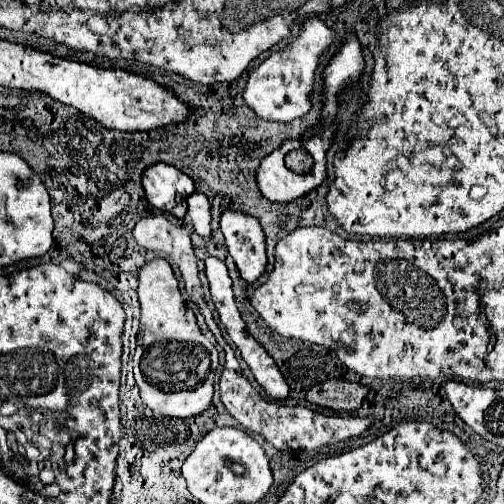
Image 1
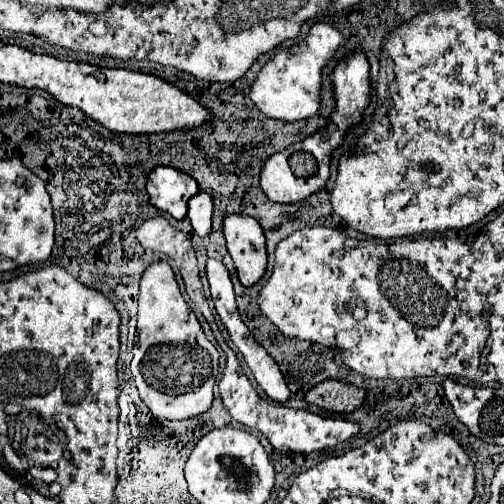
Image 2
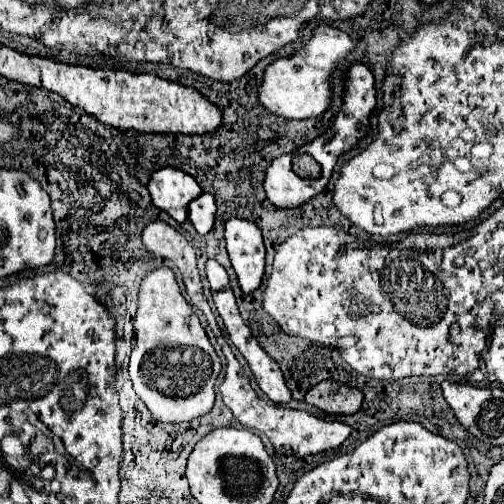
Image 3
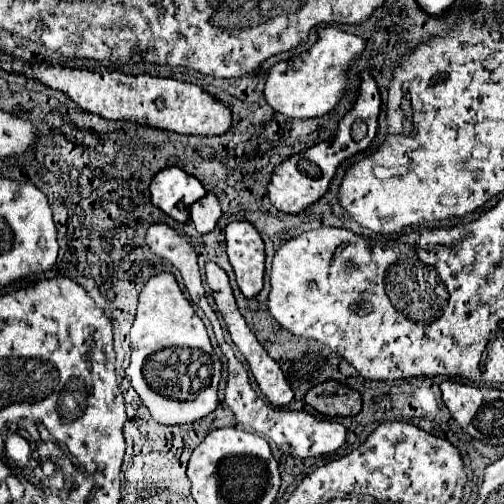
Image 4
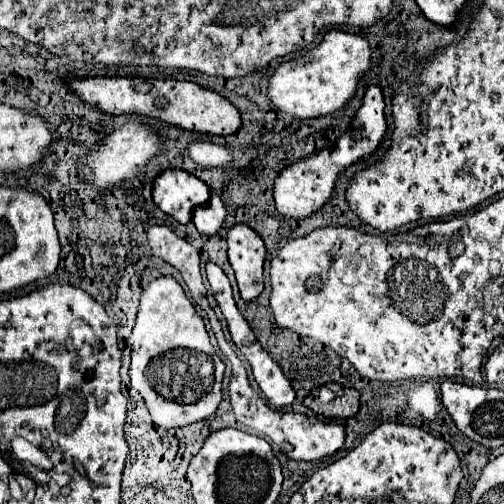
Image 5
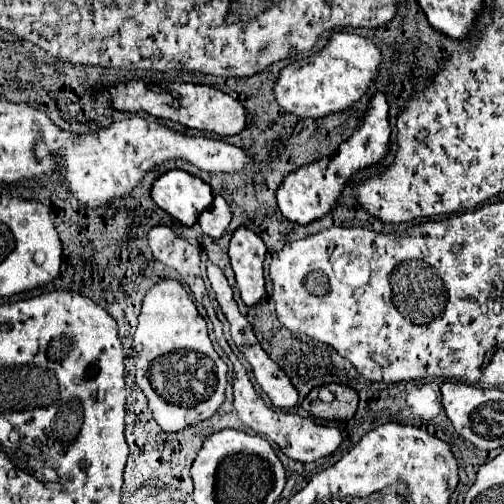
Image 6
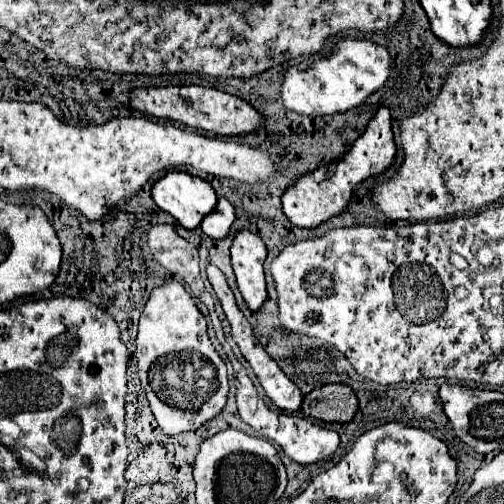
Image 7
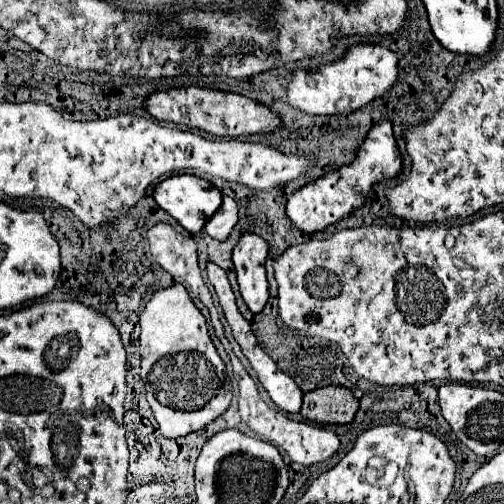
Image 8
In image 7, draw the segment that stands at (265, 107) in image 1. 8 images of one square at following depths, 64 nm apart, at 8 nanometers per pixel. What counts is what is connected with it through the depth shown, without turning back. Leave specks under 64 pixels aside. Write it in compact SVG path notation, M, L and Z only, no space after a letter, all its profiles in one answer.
M342 38L342 40L338 40L338 44L330 56L324 56L324 58L312 62L306 70L298 70L296 66L288 68L284 82L280 86L280 96L282 96L284 106L292 112L308 114L308 116L326 116L326 114L346 112L350 108L360 106L372 92L376 92L380 86L384 86L388 76L390 76L390 54L384 46L378 46L370 40Z

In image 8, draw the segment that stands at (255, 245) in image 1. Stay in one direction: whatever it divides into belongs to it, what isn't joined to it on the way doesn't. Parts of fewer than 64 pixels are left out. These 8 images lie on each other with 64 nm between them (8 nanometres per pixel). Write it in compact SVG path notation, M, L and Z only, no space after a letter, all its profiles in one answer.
M242 234L232 250L232 262L238 276L240 294L246 306L258 314L268 302L268 282L264 262L268 256L268 244L256 234Z

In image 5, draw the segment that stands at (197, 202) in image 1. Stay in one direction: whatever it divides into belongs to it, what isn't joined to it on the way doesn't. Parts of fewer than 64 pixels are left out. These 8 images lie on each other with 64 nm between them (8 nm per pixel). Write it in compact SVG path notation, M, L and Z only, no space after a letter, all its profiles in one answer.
M212 194L208 204L198 206L192 214L192 222L196 220L196 230L200 234L216 234L226 218L226 208L218 194Z

